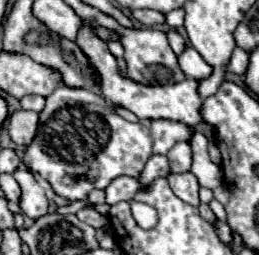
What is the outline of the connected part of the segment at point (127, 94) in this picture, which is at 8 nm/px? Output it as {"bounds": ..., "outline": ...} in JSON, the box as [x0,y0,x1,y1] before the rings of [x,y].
{"bounds":[77,21,203,125],"outline":[[[85,21],[85,27],[81,29],[79,37],[77,37],[77,47],[87,55],[89,65],[95,69],[97,77],[99,77],[99,91],[101,97],[107,99],[113,107],[125,107],[131,113],[135,113],[139,119],[171,119],[171,121],[183,121],[187,125],[199,125],[203,119],[199,115],[199,107],[201,107],[201,97],[197,93],[197,81],[195,79],[185,79],[181,83],[173,83],[173,85],[141,85],[135,83],[133,79],[121,75],[117,71],[117,61],[111,55],[111,51],[107,49],[107,43],[103,43],[89,21]]]}

